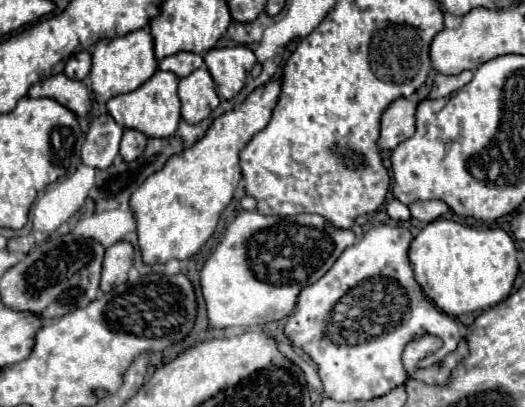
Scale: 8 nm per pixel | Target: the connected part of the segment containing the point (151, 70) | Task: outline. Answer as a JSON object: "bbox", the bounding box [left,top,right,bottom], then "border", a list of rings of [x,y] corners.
{"bbox":[90,29,158,103],"border":[[[138,29],[124,37],[108,41],[98,41],[92,53],[92,71],[90,71],[92,93],[98,103],[106,103],[116,95],[130,93],[140,85],[144,85],[156,73],[156,69],[158,69],[158,59],[154,55],[154,43],[148,29]]]}

